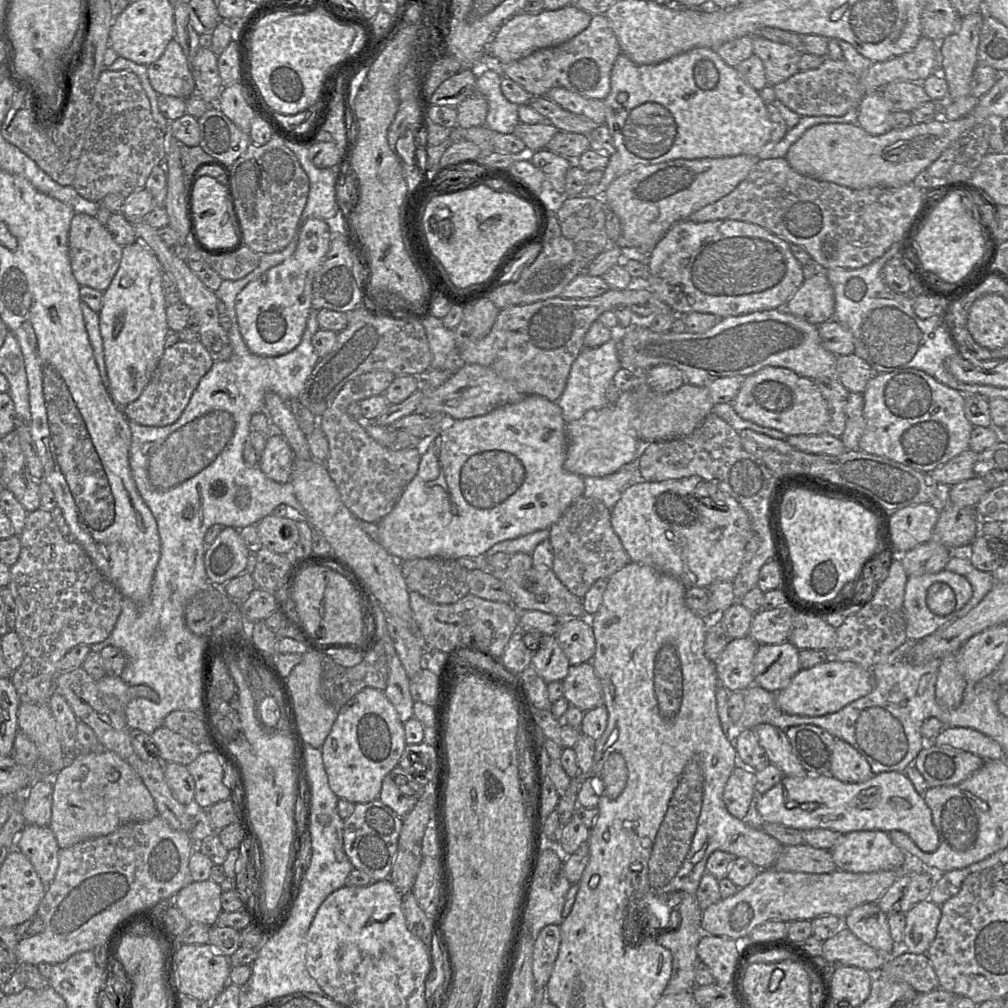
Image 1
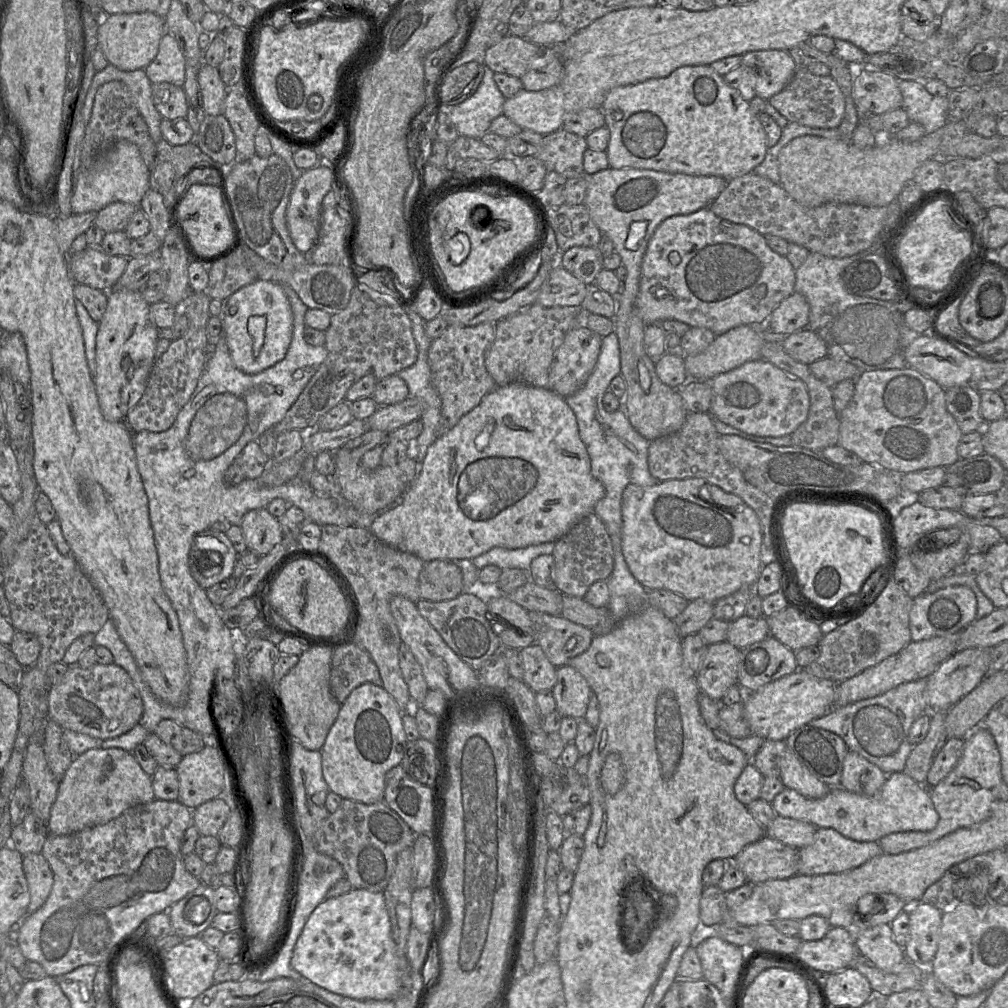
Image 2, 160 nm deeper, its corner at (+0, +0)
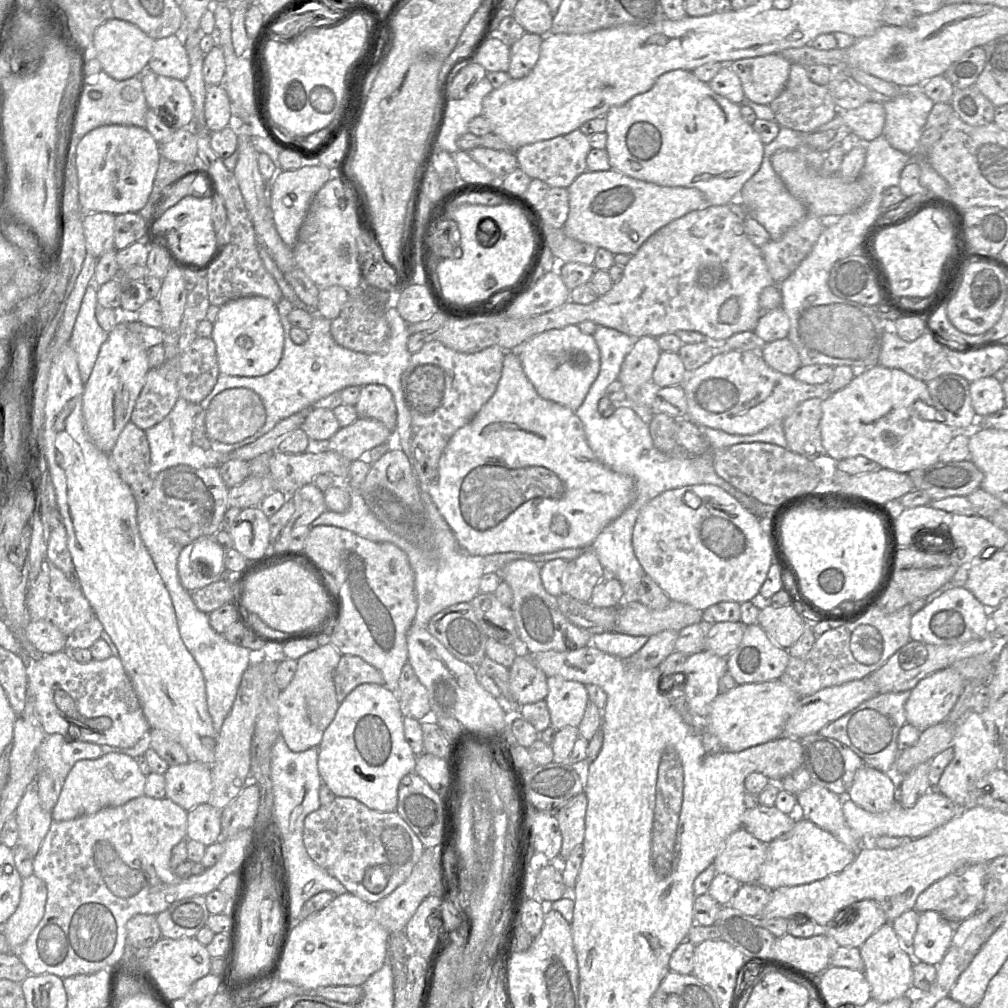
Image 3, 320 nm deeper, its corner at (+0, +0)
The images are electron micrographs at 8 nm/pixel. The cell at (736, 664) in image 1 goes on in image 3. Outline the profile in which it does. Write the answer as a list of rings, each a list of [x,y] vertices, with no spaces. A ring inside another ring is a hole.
[[[709,650],[690,654],[684,664],[684,693],[694,718],[706,718],[712,701],[719,694],[718,682],[727,672],[727,657]]]

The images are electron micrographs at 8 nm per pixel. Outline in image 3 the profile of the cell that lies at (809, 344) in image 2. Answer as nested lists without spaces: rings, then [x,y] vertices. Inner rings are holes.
[[[787,337],[764,344],[759,353],[772,369],[786,375],[793,375],[802,366],[796,348]]]

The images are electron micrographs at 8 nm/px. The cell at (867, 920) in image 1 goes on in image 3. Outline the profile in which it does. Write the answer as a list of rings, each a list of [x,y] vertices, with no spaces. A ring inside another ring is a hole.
[[[891,923],[874,932],[859,948],[864,974],[871,987],[873,1004],[882,1004],[912,992],[913,964],[909,950],[901,943]]]

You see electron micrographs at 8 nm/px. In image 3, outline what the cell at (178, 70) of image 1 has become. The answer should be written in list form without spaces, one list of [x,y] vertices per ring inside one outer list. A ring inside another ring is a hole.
[[[178,35],[154,40],[152,56],[147,70],[184,81],[189,73],[189,58]]]

